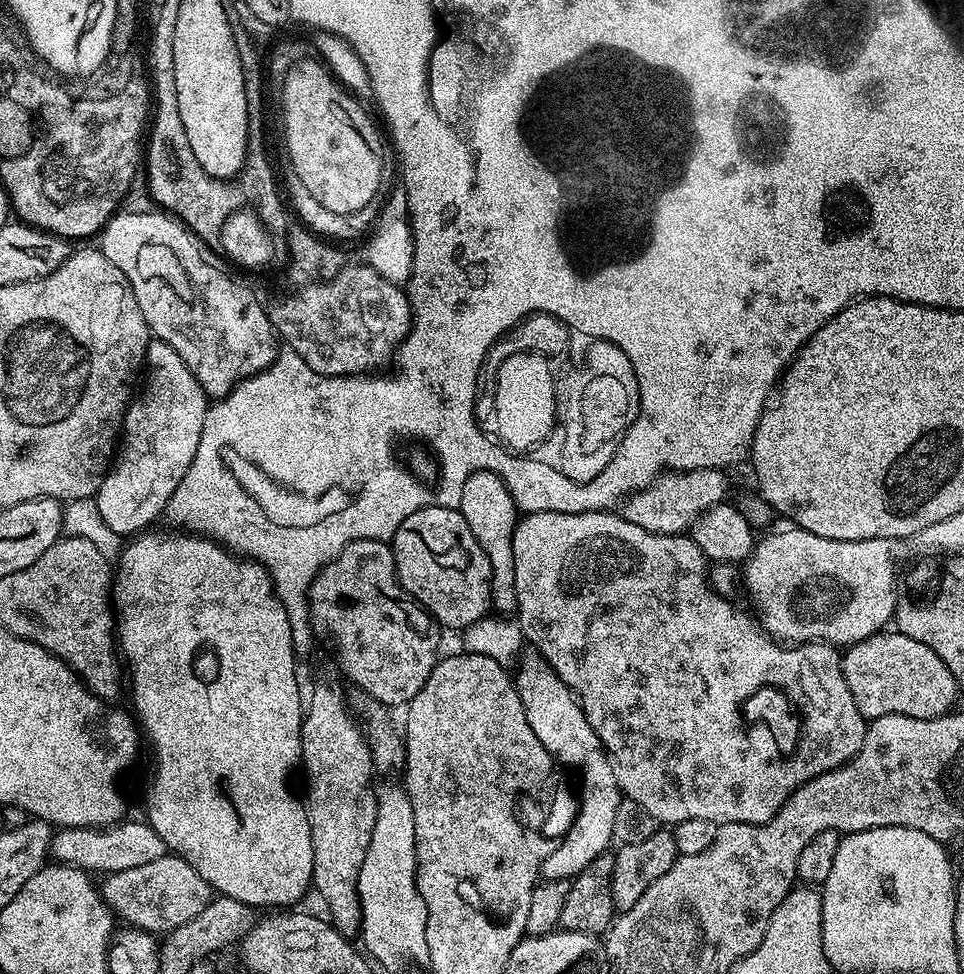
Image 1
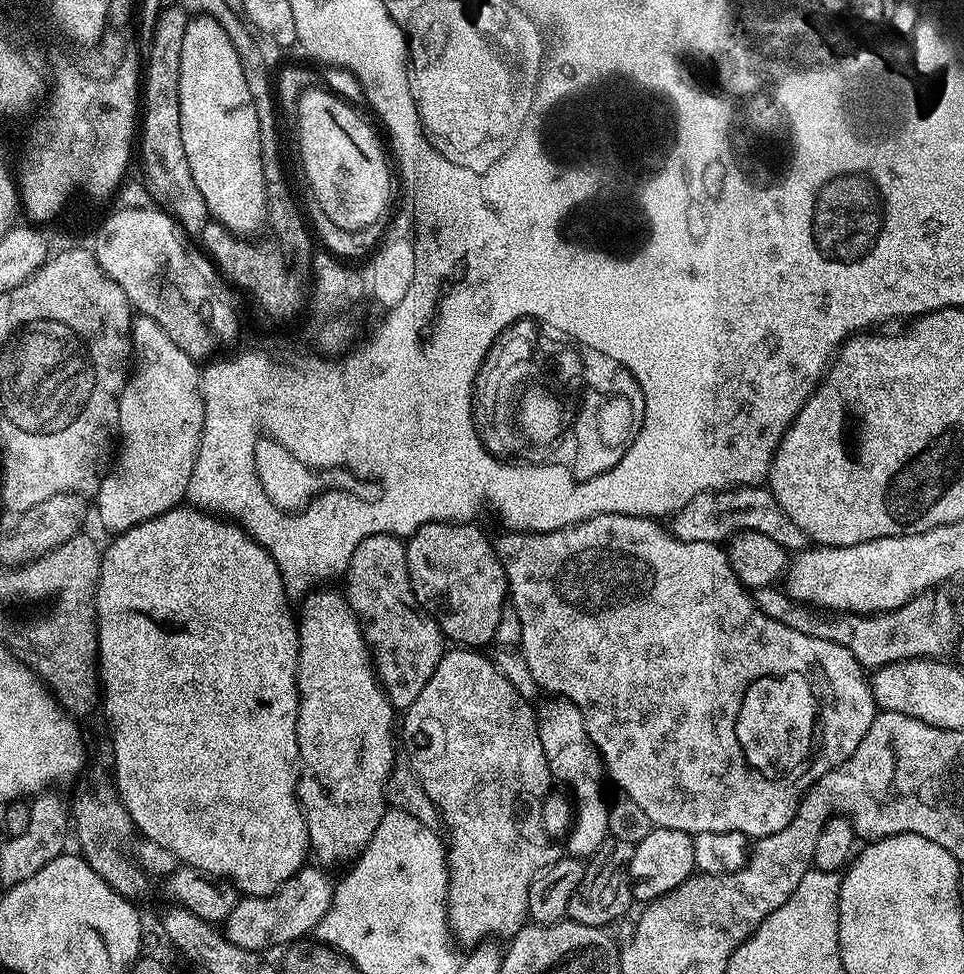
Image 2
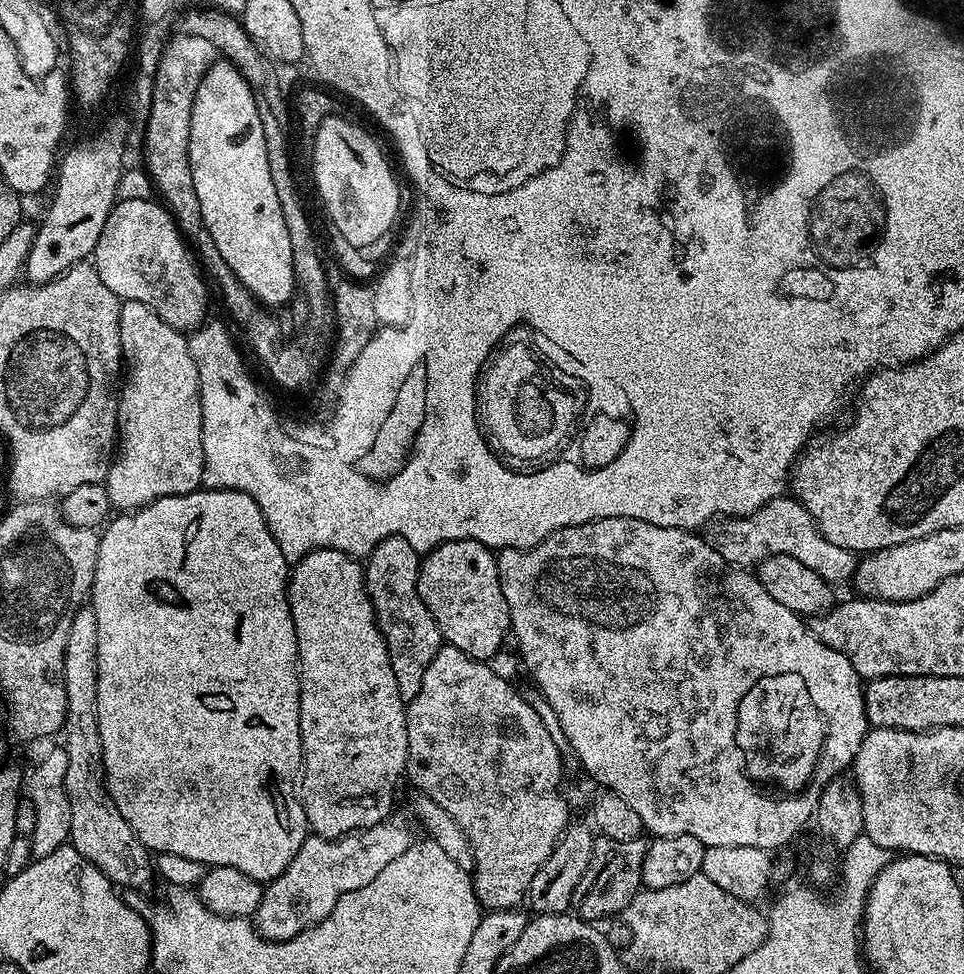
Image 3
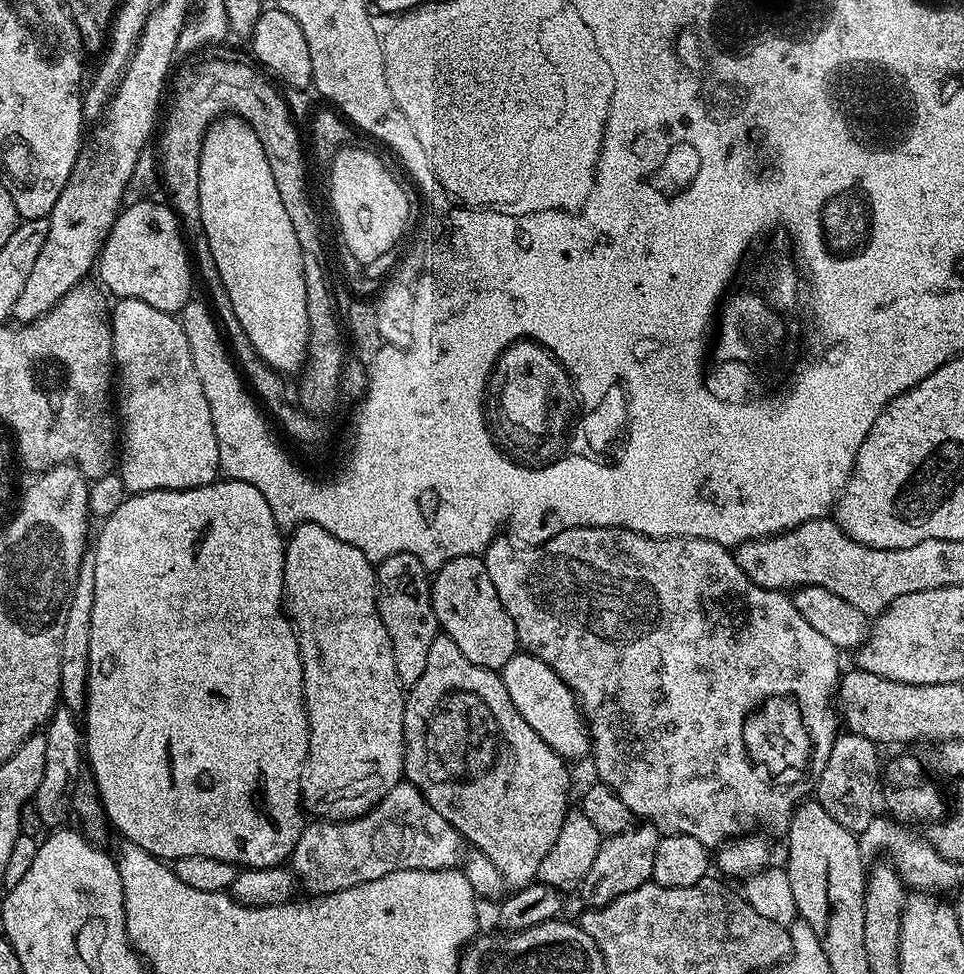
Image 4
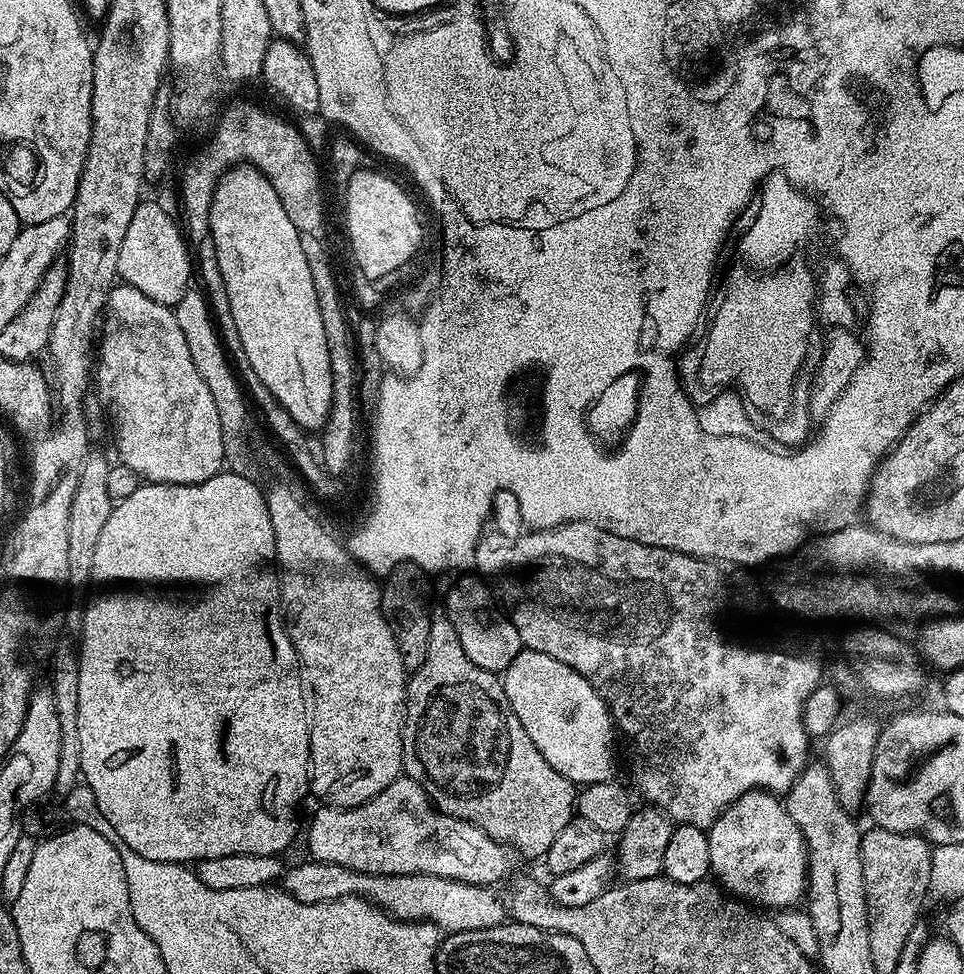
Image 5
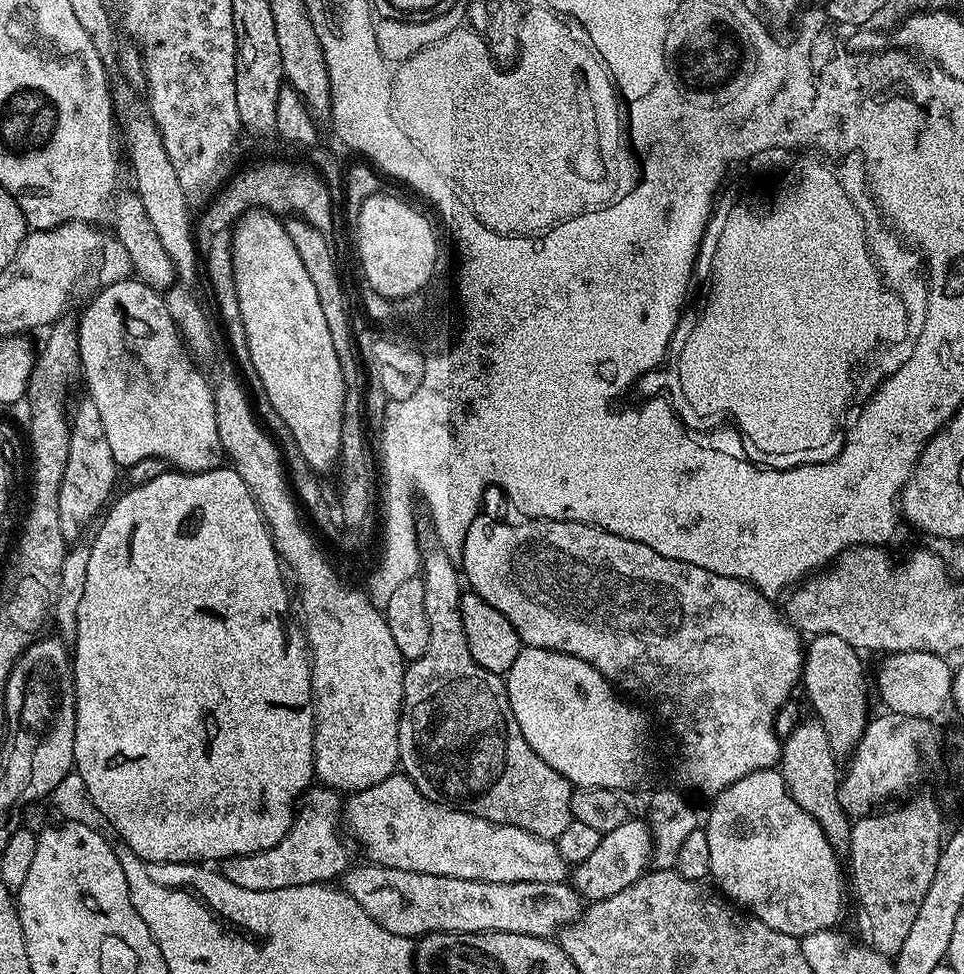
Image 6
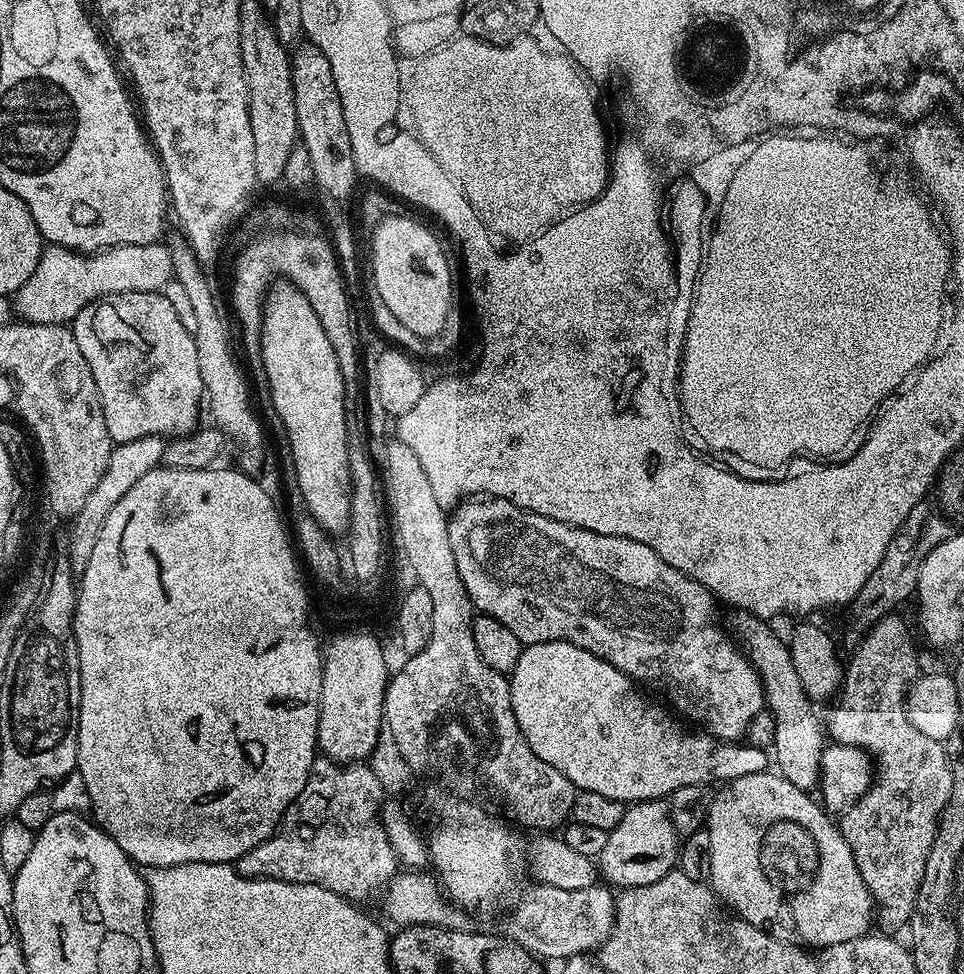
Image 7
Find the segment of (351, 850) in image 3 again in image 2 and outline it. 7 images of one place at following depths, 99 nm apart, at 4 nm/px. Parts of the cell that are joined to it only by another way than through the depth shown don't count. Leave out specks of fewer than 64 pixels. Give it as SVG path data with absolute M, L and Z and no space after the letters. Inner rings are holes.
M305 866L296 871L279 892L270 896L244 896L237 899L234 910L223 921L222 928L230 942L243 944L251 952L267 953L267 948L291 946L303 941L322 922L332 905L334 880L320 866ZM324 871L324 872L323 872ZM284 944L284 945L283 945Z

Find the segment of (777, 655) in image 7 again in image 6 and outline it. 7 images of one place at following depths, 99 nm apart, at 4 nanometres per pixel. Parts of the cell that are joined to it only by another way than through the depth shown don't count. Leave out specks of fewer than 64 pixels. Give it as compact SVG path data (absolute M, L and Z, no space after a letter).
M815 718L801 719L789 736L783 737L780 750L780 762L778 771L784 776L788 784L788 792L822 826L826 838L837 850L847 849L852 833L853 821L842 810L842 802L838 798L840 781L842 779L841 769L838 767L838 758L830 750L830 738L826 738L824 725Z

